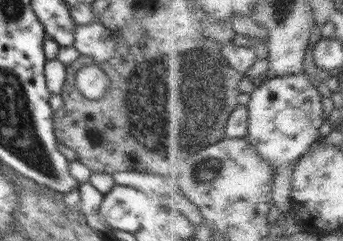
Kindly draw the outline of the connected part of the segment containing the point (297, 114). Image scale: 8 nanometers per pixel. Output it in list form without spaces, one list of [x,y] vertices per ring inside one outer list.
[[[308,72],[286,76],[271,74],[270,78],[251,94],[251,126],[248,138],[257,150],[277,167],[278,172],[306,156],[322,139],[322,126],[327,120],[324,106],[326,95],[325,88]]]

